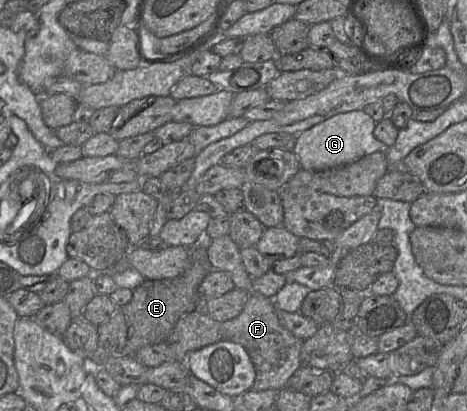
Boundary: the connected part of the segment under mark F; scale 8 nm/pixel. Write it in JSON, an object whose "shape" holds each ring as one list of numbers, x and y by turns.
{"shape":[[250,292,238,316,221,323,221,339,241,345,248,353,256,374,251,388,253,391,286,388,291,376,302,365,303,340,280,324,273,299,256,292]]}

